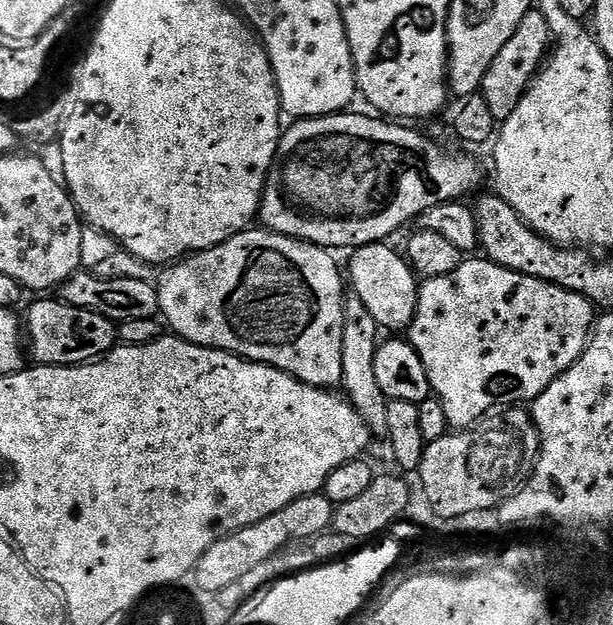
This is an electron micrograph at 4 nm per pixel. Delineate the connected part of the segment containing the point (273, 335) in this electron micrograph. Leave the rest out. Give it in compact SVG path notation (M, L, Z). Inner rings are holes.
M262 226L252 227L245 232L239 232L233 238L221 242L221 246L213 246L204 252L193 252L181 260L174 261L170 266L164 267L157 279L159 290L159 311L166 327L181 340L188 340L202 348L216 348L219 352L232 352L234 356L241 356L245 360L253 360L256 364L267 364L282 372L288 372L293 378L305 382L314 388L335 390L343 383L341 374L341 330L345 326L343 302L345 299L345 276L339 273L335 260L326 248L318 248L306 240L294 240L282 236Z

